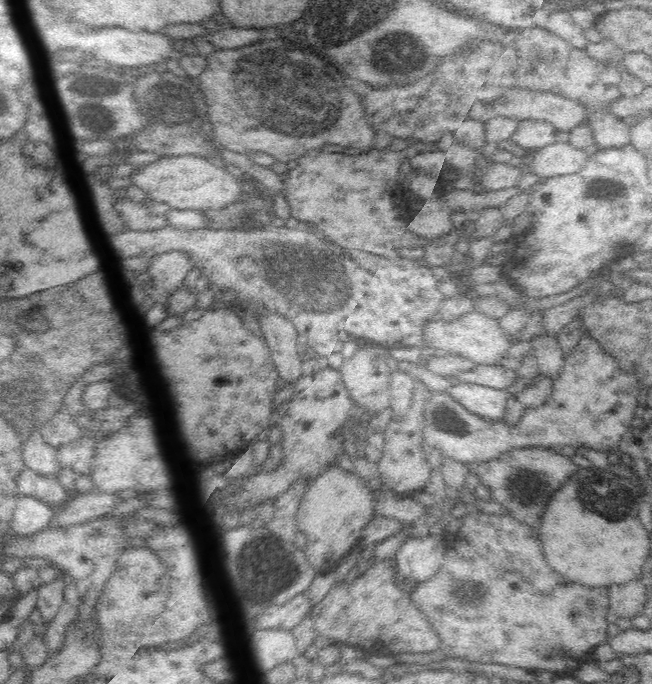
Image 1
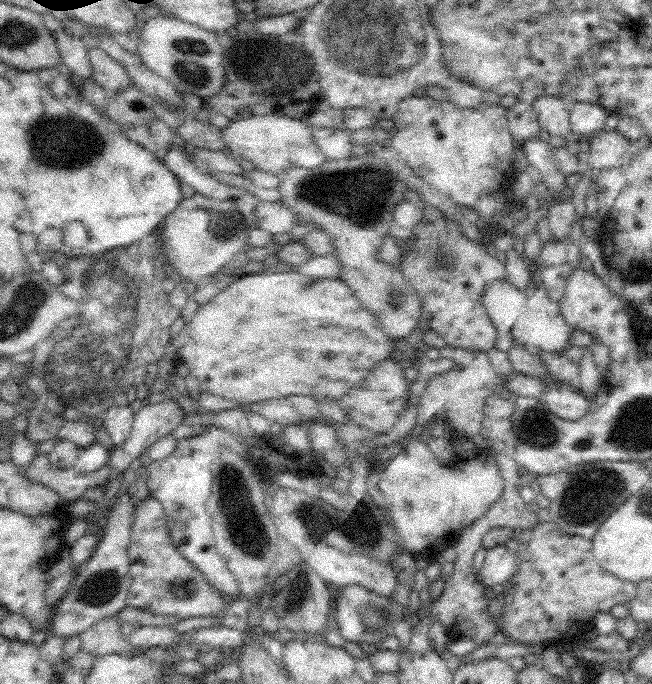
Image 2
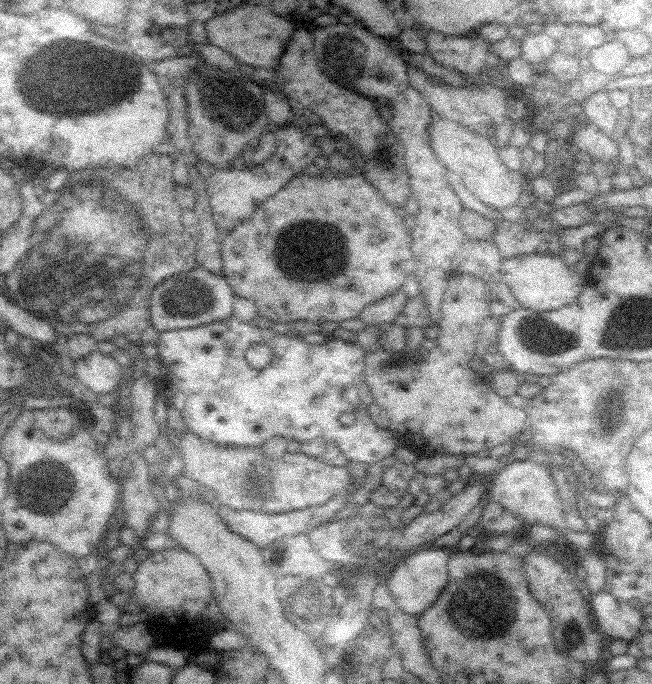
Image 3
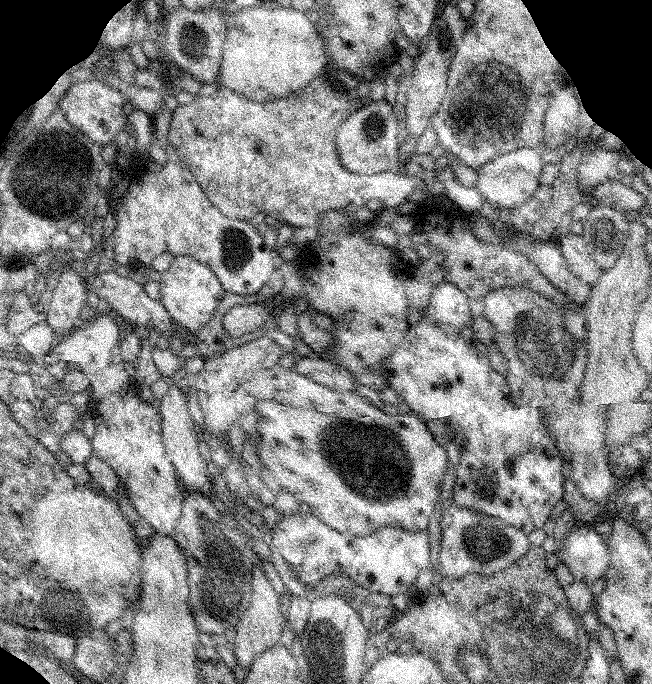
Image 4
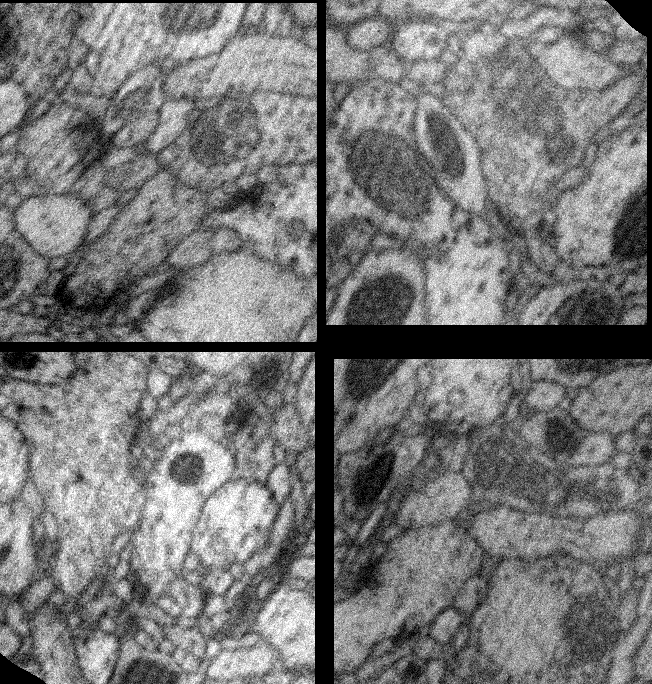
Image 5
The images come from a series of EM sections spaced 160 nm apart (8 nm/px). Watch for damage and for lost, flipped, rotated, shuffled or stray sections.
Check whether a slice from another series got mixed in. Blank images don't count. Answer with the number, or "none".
none

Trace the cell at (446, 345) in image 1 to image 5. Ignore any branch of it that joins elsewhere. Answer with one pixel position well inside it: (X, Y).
(450, 495)

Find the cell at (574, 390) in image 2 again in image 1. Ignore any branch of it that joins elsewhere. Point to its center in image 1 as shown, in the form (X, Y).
(484, 402)

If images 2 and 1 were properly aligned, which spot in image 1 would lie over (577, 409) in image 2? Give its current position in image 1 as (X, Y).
(491, 393)

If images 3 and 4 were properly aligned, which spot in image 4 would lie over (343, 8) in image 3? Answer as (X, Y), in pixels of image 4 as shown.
(186, 624)

